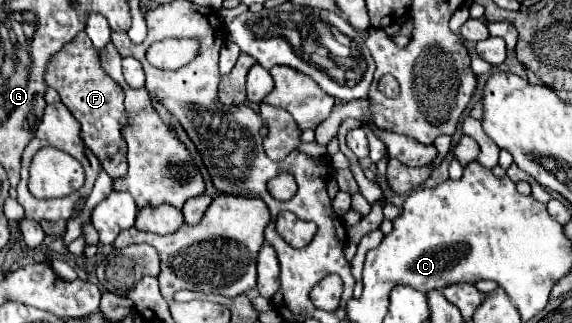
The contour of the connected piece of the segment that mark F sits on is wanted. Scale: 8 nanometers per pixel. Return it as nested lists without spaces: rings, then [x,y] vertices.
[[[77,34],[71,42],[67,42],[51,60],[45,82],[55,88],[61,96],[61,102],[69,108],[69,112],[81,122],[81,136],[87,148],[99,158],[101,166],[109,172],[111,178],[119,178],[127,170],[127,150],[121,136],[121,126],[127,122],[127,112],[123,106],[123,88],[111,80],[101,70],[101,60],[97,48],[91,44],[89,36]]]

